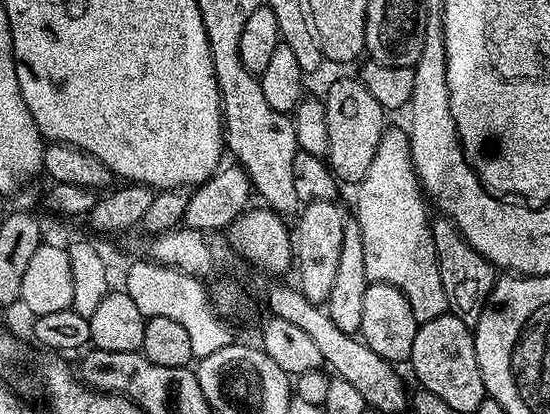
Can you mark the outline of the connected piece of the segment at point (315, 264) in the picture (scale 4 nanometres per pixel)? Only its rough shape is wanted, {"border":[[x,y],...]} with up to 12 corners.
{"border":[[339,201],[305,202],[291,231],[294,274],[324,304],[342,253]]}

